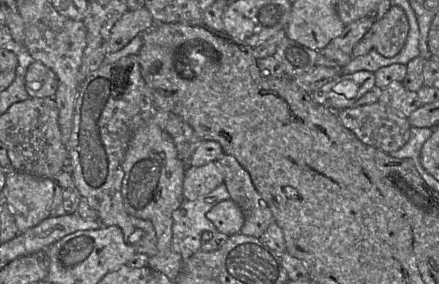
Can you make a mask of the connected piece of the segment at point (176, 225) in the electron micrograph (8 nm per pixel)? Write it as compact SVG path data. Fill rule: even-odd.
M222 184L201 198L193 201L185 200L172 213L172 246L180 254L183 262L200 251L203 233L218 232L206 214L217 203L228 199L230 199L229 192Z

